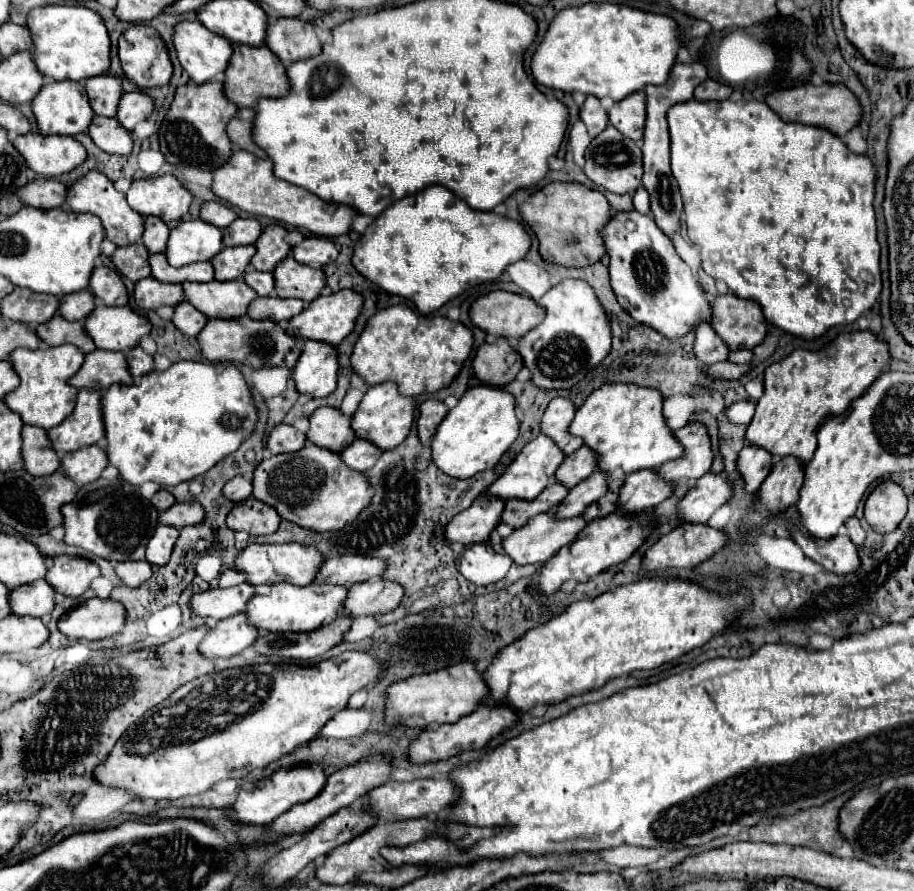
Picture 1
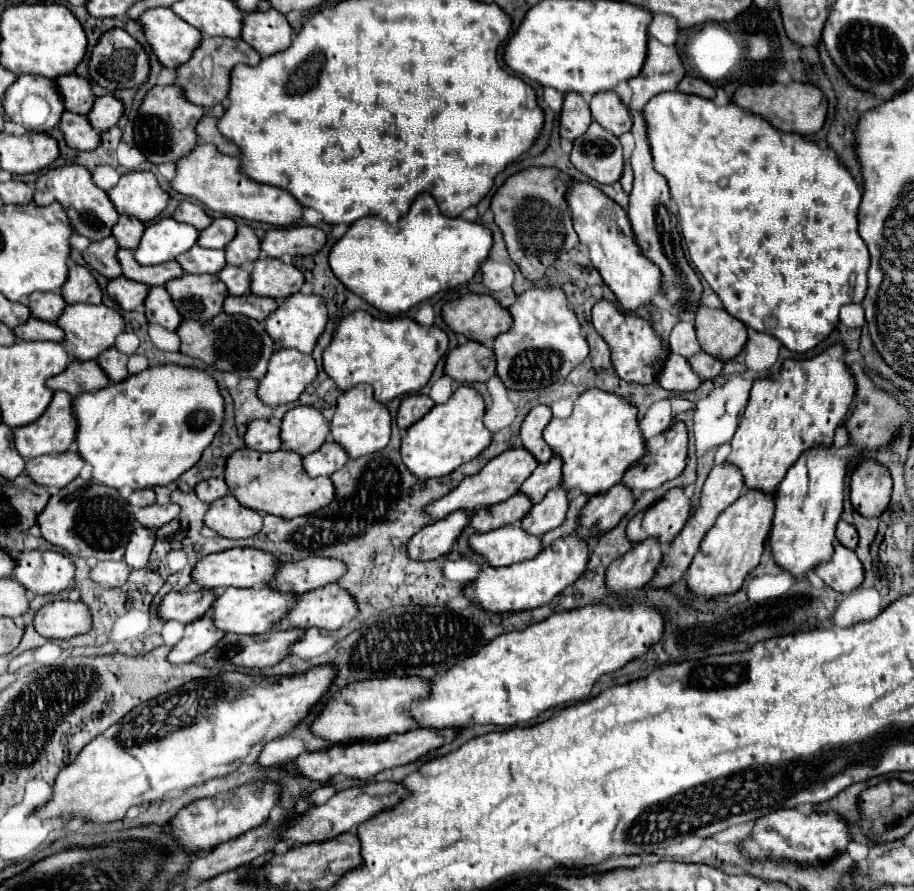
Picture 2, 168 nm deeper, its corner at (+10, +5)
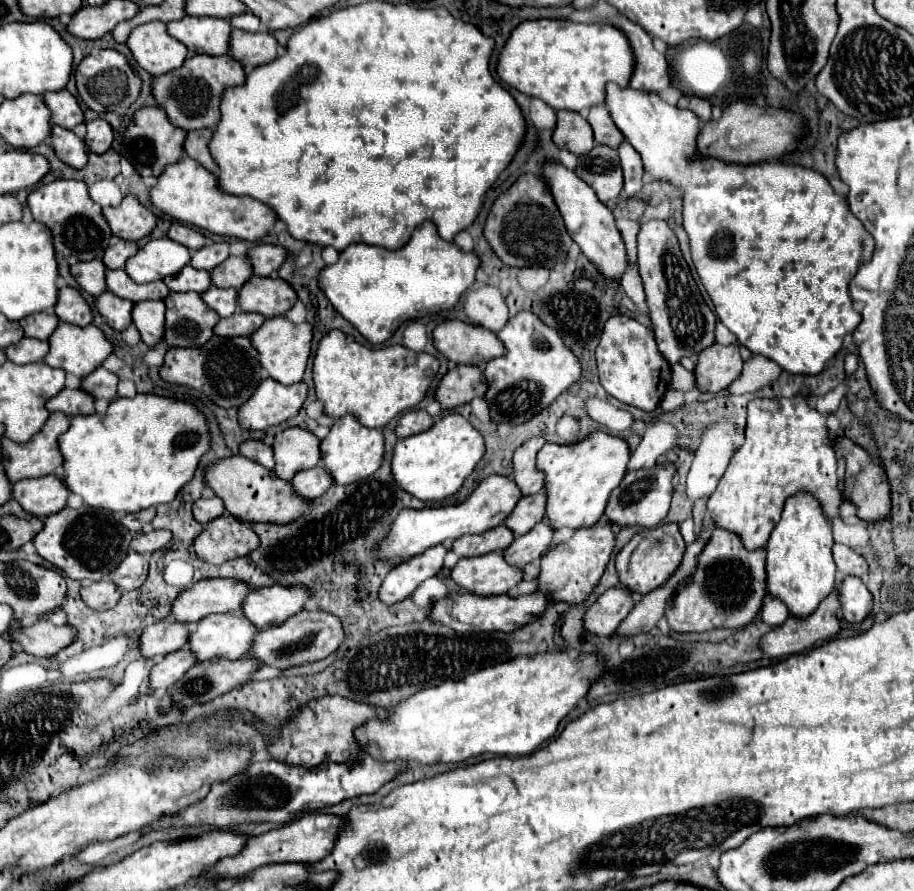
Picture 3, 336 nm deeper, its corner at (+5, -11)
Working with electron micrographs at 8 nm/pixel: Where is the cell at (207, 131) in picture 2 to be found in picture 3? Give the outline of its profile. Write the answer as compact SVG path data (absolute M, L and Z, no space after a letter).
M193 130L187 134L185 140L185 154L197 162L201 162L205 168L209 168L213 174L217 174L217 162L213 160L209 152L209 142L213 138L213 130Z

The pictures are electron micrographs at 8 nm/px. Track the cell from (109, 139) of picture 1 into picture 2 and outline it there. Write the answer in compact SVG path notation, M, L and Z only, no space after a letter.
M64 112L60 118L60 130L66 144L74 150L94 150L100 144L100 134L90 126L86 116Z

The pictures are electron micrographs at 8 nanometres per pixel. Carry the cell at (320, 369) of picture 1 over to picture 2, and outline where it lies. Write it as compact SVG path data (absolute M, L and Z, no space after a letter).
M276 350L256 394L266 406L288 404L298 400L316 374L318 368L312 356L300 356L296 350Z

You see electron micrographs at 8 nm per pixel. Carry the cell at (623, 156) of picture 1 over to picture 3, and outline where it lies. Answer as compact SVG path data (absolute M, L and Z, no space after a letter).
M593 146L587 154L579 156L575 174L595 190L601 202L617 198L623 190L623 172L615 148Z

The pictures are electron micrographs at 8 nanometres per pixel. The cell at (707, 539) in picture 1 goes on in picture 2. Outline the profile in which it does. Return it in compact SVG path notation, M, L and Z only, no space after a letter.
M656 540L640 542L606 568L606 588L614 594L642 588L656 572L656 564L660 564L662 554L664 548Z

